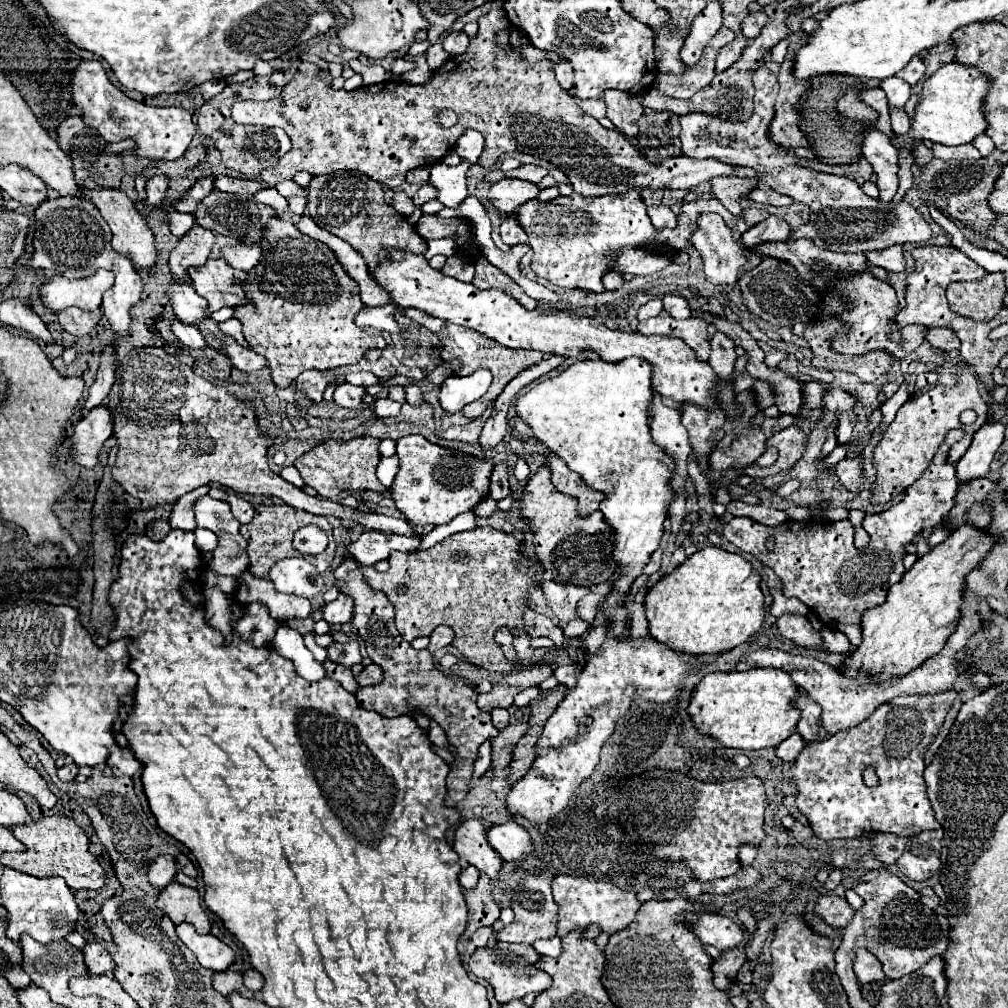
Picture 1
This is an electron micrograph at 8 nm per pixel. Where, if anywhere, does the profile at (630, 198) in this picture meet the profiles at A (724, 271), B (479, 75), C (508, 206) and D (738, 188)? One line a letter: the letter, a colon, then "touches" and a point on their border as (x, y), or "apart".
A: touches (717, 214)
B: touches (606, 193)
C: touches (523, 203)
D: touches (727, 208)

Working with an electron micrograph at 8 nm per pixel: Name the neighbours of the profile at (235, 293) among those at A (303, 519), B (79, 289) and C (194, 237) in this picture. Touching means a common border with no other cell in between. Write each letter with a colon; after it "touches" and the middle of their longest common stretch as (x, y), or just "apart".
A: apart
B: apart
C: touches (196, 267)

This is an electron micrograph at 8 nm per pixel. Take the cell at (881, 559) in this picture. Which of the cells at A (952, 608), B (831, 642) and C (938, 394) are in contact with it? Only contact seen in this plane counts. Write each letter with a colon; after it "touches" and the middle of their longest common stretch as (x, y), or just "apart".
A: touches (873, 607)
B: touches (841, 632)
C: touches (937, 450)

